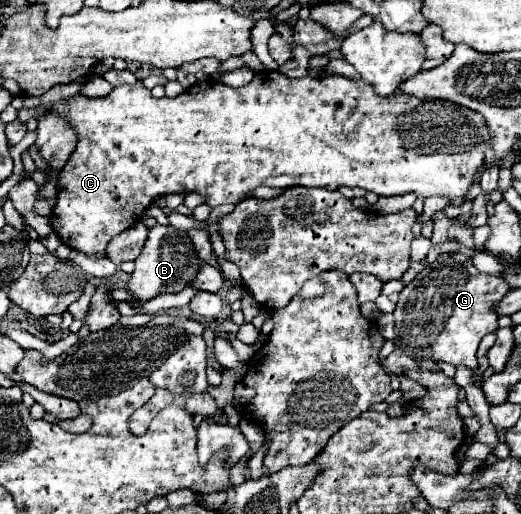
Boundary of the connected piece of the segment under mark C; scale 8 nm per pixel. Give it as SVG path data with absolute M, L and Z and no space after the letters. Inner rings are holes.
M260 71L254 75L254 79L244 85L244 87L228 87L220 81L214 79L206 79L200 83L194 83L190 89L186 89L182 95L168 99L154 99L150 95L148 89L142 87L142 83L134 83L134 85L120 85L114 87L112 93L108 97L102 99L88 99L84 95L74 95L70 99L62 99L50 107L36 107L36 109L22 109L18 113L20 121L28 121L30 117L40 117L46 111L58 111L78 133L78 145L76 151L72 153L72 157L66 163L66 171L60 171L58 175L58 197L56 197L56 205L52 209L50 215L50 223L54 233L60 237L60 241L76 251L82 253L104 253L106 245L110 243L110 239L122 231L126 231L130 225L134 225L146 211L146 207L164 195L170 193L200 193L206 199L206 205L216 207L216 205L224 205L224 203L238 203L246 197L246 193L254 191L260 185L266 187L276 187L276 189L288 189L288 187L324 187L330 191L336 191L340 187L360 187L366 191L372 191L376 195L400 195L400 193L408 193L412 191L418 197L432 197L432 195L444 195L452 199L452 205L462 205L464 203L464 195L466 191L472 187L472 179L478 171L478 167L484 161L484 151L488 147L488 127L484 125L484 117L462 107L462 105L454 105L450 101L442 101L442 99L418 99L418 97L410 97L406 93L392 93L388 97L378 97L374 93L374 87L368 81L354 81L354 79L346 79L342 75L334 75L328 71L308 71L302 79L292 79L286 77L280 71Z

